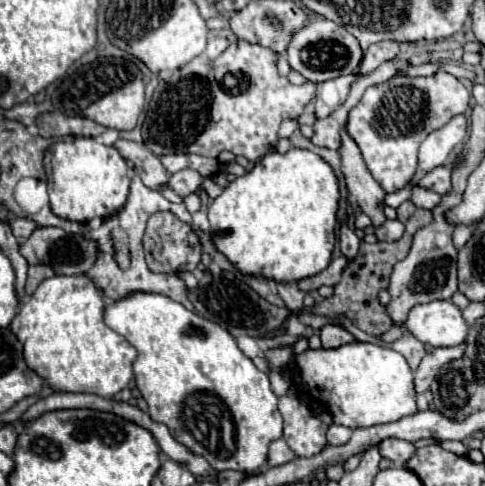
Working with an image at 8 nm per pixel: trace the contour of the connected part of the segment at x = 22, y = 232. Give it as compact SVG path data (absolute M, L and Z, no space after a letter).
M10 216L10 230L14 230L14 236L22 242L36 230L36 224L32 220L28 220L28 218Z

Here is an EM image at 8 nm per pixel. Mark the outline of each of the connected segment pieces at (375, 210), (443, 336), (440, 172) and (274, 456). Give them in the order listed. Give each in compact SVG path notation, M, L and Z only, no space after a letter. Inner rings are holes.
M342 128L340 156L342 156L342 174L346 178L346 186L350 190L350 196L354 196L358 206L362 208L362 212L370 216L372 226L380 226L386 220L386 216L382 212L386 194L380 188L380 184L372 178L372 174L362 158L360 148L350 138L346 128Z
M450 300L418 304L406 320L408 332L426 346L458 346L466 340L468 326Z
M438 166L438 168L434 168L432 172L428 172L428 174L426 174L418 184L444 196L444 194L448 194L448 192L452 190L450 174L452 174L452 170L450 170L450 168L446 168L446 166Z
M278 438L274 442L270 442L268 446L268 466L280 466L280 464L286 464L290 460L294 460L296 454L288 448L286 440L284 438Z

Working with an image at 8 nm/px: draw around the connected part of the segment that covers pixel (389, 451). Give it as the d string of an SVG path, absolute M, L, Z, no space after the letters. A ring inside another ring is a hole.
M384 440L380 446L380 454L384 458L390 458L396 462L396 466L404 466L406 460L410 460L414 456L414 450L416 446L412 442L406 442L406 440Z

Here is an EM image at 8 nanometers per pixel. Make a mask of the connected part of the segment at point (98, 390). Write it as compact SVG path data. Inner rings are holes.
M52 276L44 280L28 302L24 302L10 328L24 346L26 366L34 370L44 384L56 392L88 392L102 398L114 398L132 380L132 362L136 350L104 324L104 300L98 288L86 276Z

